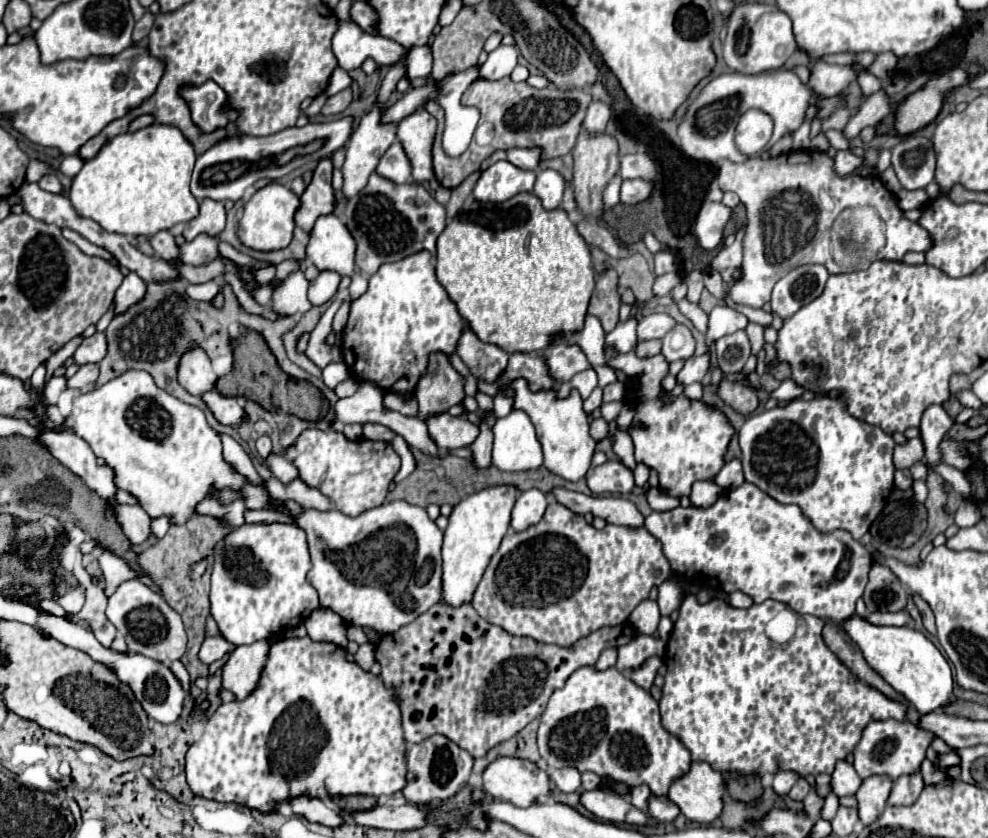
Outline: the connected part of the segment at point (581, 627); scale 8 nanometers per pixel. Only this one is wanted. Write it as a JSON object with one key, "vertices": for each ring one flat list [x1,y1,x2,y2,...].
{"vertices":[[551,502,541,522,533,524,525,532,509,530,505,534,471,598,471,604,481,618,501,626,513,636,529,636,545,644,571,646,601,626,627,622,629,614,649,598,651,588,661,586,671,576,673,570,661,552,661,542,645,528,607,524,603,530,595,530,583,516,569,512,563,504]]}

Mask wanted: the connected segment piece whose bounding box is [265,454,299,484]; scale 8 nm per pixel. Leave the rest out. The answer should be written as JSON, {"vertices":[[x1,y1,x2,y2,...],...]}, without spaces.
{"vertices":[[269,454,269,458,265,460,265,464,269,466,269,470,273,472,275,478,279,478,281,482,291,482,299,476,297,468,293,462,289,462,285,456,275,456,275,454]]}

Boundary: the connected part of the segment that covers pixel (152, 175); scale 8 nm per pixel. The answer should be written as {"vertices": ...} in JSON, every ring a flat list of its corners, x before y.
{"vertices":[[151,124,131,134,125,132,83,164,81,172,73,178,69,200,77,214,95,220,107,232,153,236,197,216,199,202,189,190,195,160,193,144,175,126]]}

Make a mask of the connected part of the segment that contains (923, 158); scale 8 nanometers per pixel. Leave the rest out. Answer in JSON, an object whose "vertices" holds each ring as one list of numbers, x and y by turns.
{"vertices":[[911,136,893,148,893,168,905,190,919,190,933,182,935,152,927,138]]}

